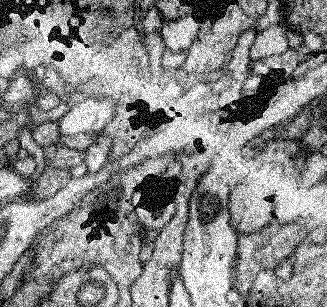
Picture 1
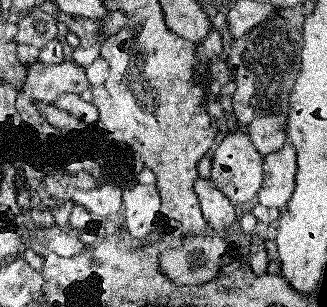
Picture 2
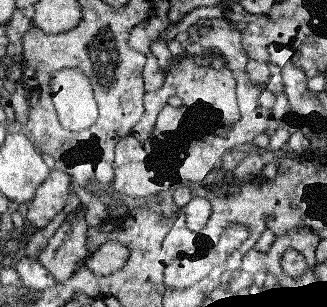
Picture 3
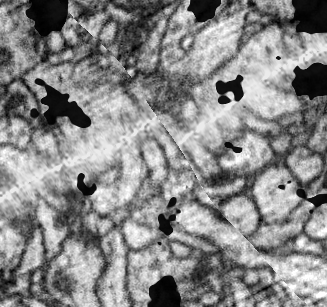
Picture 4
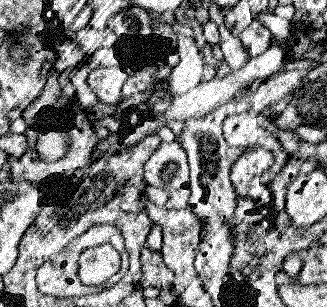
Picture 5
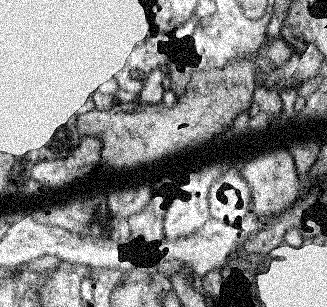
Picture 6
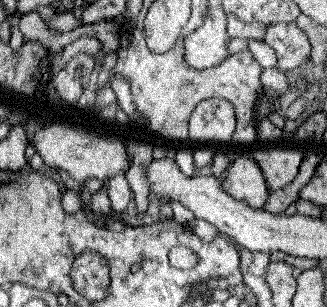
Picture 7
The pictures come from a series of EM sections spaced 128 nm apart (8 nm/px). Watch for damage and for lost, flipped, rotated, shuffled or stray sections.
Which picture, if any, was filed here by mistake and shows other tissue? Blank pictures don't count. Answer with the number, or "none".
none

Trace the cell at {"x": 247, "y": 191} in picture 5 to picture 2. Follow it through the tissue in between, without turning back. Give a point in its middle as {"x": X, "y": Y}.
{"x": 218, "y": 212}

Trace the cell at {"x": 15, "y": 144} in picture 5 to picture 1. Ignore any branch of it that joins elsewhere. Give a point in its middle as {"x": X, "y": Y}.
{"x": 25, "y": 168}

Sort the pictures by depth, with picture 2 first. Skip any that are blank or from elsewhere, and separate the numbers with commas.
2, 3, 7, 4, 6, 1, 5

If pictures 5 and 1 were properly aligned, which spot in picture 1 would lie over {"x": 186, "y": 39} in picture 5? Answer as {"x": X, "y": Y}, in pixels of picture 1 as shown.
{"x": 197, "y": 85}

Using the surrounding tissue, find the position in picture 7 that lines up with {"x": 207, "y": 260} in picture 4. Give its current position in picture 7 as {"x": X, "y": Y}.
{"x": 230, "y": 250}

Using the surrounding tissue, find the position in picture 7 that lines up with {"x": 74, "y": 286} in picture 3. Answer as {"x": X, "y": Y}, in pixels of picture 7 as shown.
{"x": 232, "y": 282}

